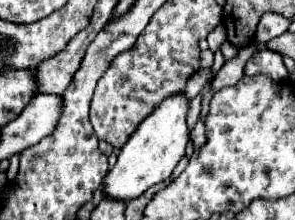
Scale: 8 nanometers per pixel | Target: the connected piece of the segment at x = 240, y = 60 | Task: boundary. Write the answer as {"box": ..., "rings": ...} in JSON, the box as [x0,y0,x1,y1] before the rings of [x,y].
{"box":[211,42,256,93],"rings":[[[254,42],[250,46],[240,48],[238,55],[226,62],[217,72],[211,83],[214,93],[225,87],[234,86],[243,77],[247,61],[256,52]]]}

